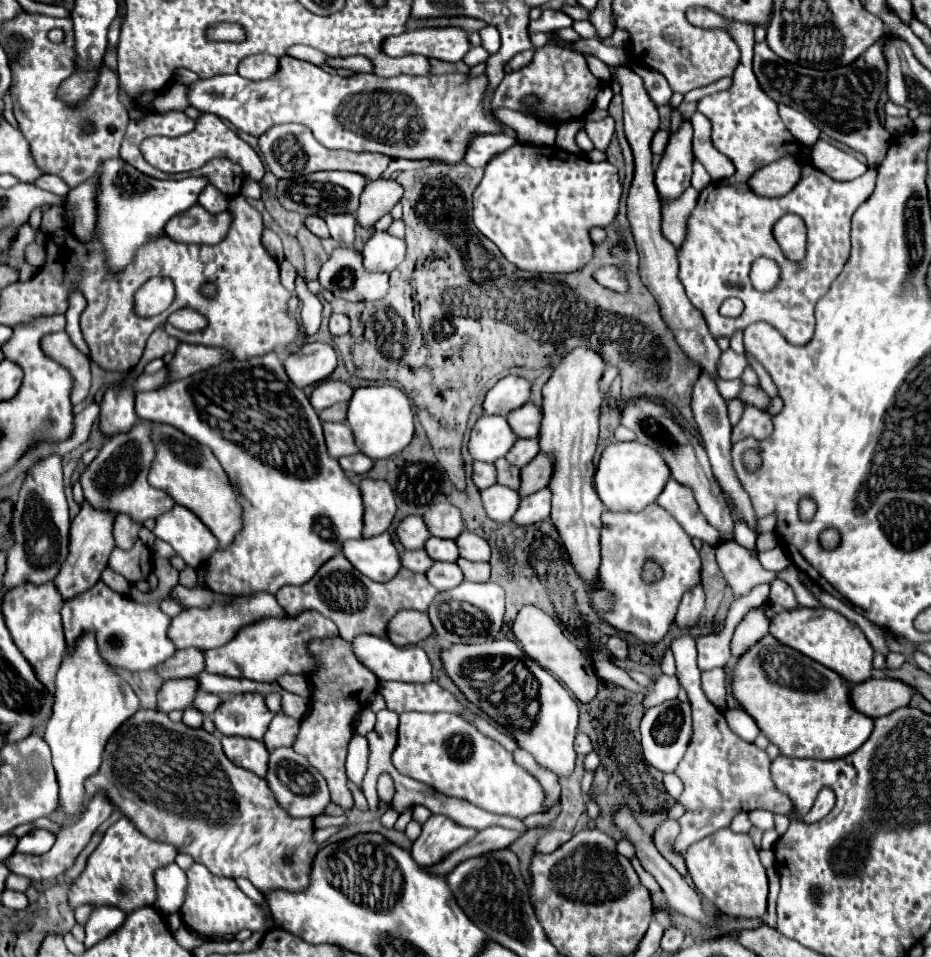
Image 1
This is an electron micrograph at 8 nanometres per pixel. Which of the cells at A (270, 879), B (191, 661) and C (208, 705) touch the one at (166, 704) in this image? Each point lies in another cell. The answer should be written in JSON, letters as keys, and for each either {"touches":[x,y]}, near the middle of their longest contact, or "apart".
{"A":{"touches":[161,711]},"B":{"touches":[179,678]},"C":{"touches":[194,698]}}

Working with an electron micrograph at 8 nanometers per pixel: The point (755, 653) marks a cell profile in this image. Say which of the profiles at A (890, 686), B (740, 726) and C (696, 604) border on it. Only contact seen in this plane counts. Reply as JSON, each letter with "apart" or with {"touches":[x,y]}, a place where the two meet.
{"A":{"touches":[854,707]},"B":{"touches":[751,717]},"C":"apart"}

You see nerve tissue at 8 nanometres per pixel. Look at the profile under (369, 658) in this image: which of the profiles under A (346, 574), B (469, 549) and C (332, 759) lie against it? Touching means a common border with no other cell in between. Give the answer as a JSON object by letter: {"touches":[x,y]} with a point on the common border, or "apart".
{"A":{"touches":[369,634]},"B":"apart","C":{"touches":[363,663]}}

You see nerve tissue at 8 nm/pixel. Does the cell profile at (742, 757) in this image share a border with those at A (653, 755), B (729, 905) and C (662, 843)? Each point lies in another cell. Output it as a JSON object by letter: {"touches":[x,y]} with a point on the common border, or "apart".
{"A":{"touches":[691,734]},"B":{"touches":[705,836]},"C":{"touches":[676,839]}}

